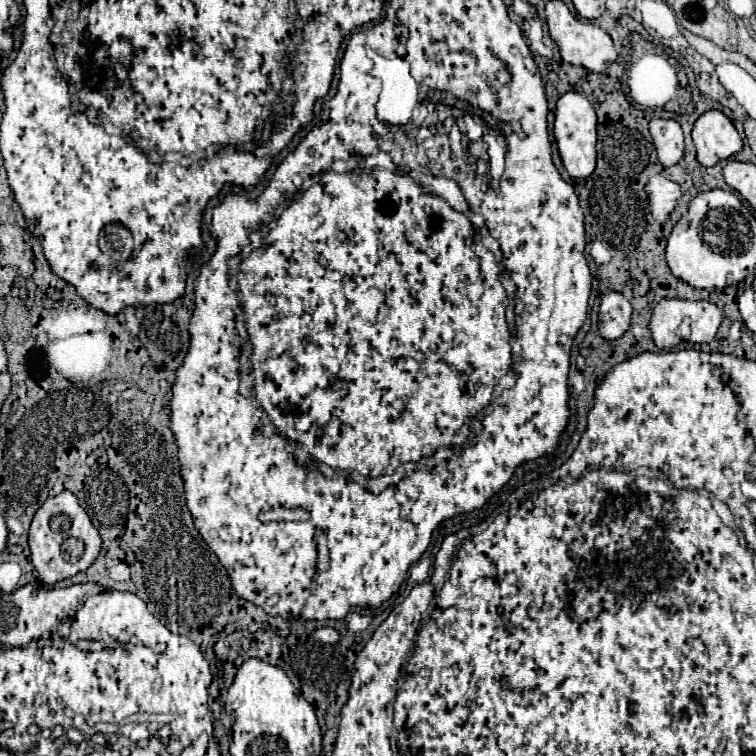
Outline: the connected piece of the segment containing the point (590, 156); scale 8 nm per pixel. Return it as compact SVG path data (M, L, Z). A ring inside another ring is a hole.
M569 91L559 97L557 109L555 109L555 127L553 127L555 143L561 153L561 161L567 169L567 173L573 179L585 179L595 169L595 143L597 143L597 117L593 105L587 101L583 93Z

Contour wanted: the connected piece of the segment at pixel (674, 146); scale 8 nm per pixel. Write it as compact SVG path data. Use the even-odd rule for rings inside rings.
M651 119L649 131L661 165L671 167L683 159L683 131L675 119Z

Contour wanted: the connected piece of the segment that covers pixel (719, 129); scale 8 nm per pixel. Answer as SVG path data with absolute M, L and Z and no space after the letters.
M707 111L695 121L693 143L697 147L697 161L703 167L713 167L743 147L743 139L733 121L721 111Z

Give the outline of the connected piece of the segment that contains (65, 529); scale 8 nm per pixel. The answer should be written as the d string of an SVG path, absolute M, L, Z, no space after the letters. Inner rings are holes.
M63 491L51 499L47 499L39 511L33 517L31 529L29 529L29 547L31 547L31 561L41 577L43 583L57 583L67 577L77 575L79 571L85 571L99 555L103 545L103 539L95 525L91 523L87 511L79 505L79 499L71 491ZM63 543L69 543L71 549L71 559L65 557L63 553Z

